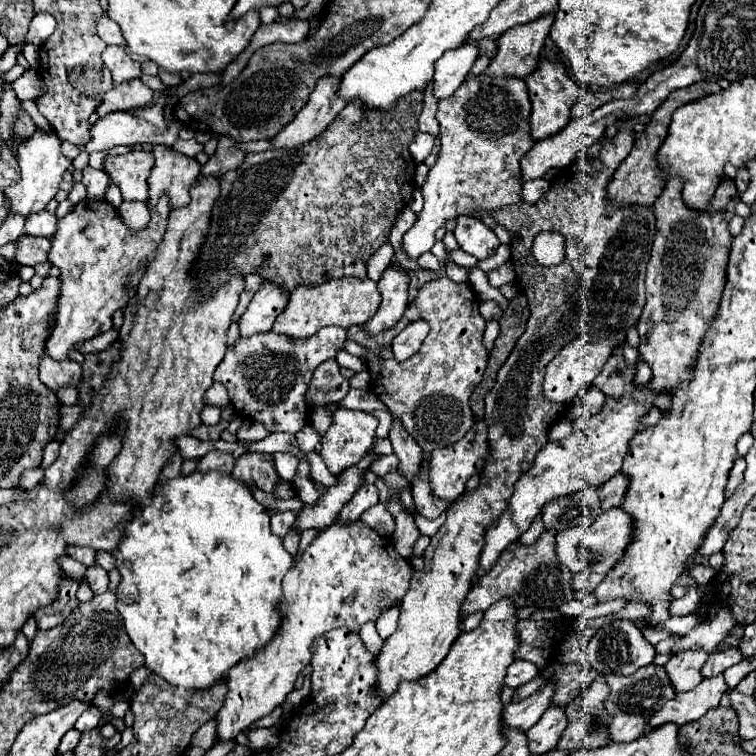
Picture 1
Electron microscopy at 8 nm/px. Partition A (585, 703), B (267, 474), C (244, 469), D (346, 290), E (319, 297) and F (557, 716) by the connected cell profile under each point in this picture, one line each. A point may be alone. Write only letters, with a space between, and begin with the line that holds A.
A
B C
D E
F

